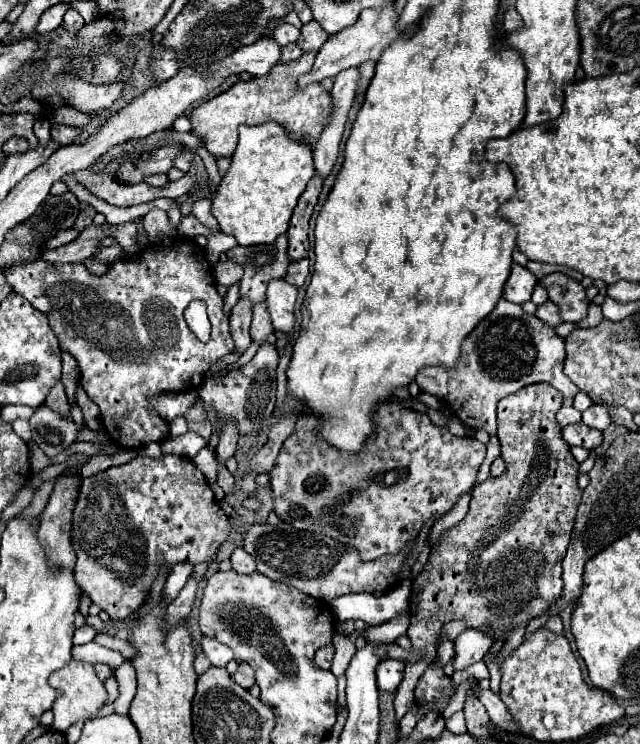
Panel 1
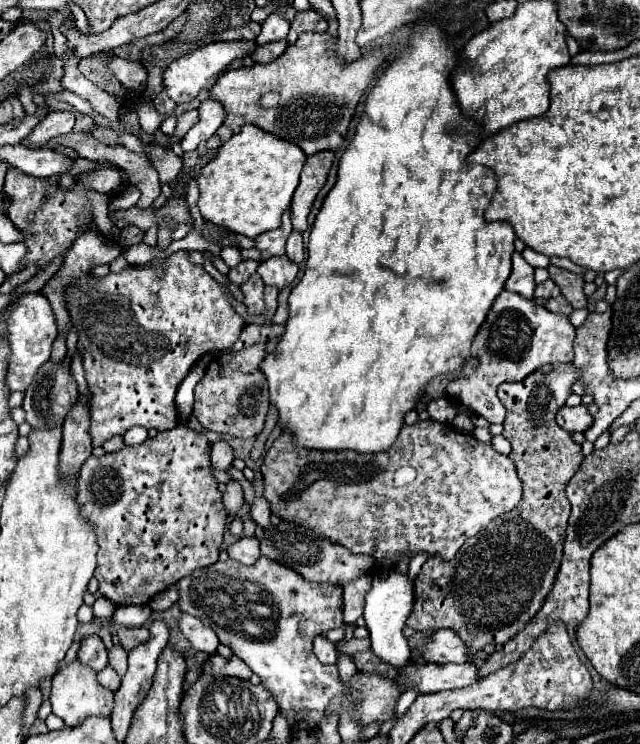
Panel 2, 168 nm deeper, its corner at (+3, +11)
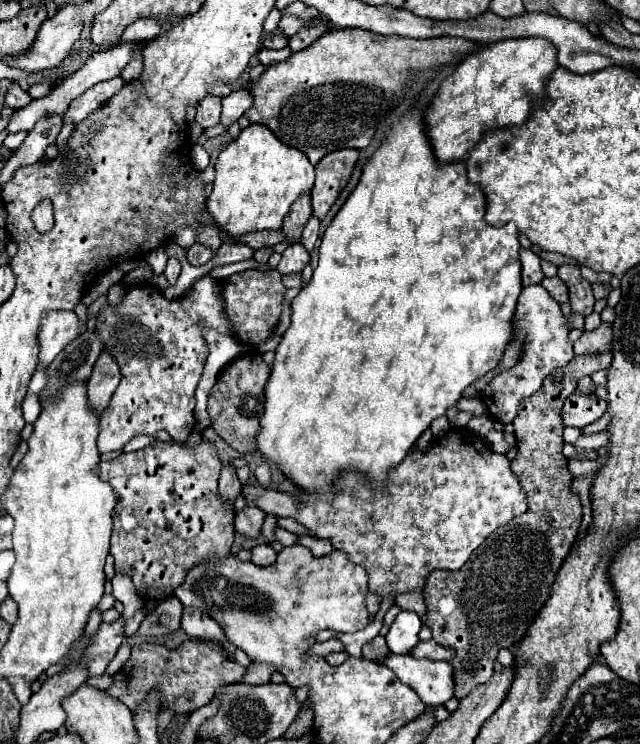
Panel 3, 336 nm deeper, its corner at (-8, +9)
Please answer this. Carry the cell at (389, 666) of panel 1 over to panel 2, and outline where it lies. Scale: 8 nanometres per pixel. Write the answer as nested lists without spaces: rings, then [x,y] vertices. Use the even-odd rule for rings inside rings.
[[[389,570],[389,572],[373,576],[373,586],[365,596],[363,618],[371,636],[371,646],[373,646],[375,656],[395,668],[401,668],[401,664],[407,664],[411,658],[411,650],[401,632],[407,616],[411,614],[411,608],[413,608],[413,582],[409,582],[407,574]]]

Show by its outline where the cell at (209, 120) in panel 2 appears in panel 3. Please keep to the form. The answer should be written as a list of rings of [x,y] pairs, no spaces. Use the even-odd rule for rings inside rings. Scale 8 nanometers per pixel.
[[[240,88],[222,98],[222,124],[230,126],[252,106],[252,94],[248,88]]]

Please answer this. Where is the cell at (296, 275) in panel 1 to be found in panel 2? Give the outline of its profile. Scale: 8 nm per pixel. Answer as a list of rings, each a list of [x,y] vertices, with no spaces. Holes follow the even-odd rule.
[[[291,232],[287,240],[287,258],[299,264],[303,260],[303,238],[297,232]]]

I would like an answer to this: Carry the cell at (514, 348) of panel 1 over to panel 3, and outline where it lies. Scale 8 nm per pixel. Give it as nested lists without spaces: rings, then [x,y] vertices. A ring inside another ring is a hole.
[[[540,284],[522,288],[514,316],[514,338],[524,340],[524,354],[520,362],[514,368],[498,374],[484,390],[484,394],[492,400],[486,402],[490,406],[488,412],[502,424],[510,424],[516,418],[520,402],[530,394],[536,394],[550,372],[566,366],[574,358],[572,344],[568,342],[568,324],[560,312],[560,304]]]

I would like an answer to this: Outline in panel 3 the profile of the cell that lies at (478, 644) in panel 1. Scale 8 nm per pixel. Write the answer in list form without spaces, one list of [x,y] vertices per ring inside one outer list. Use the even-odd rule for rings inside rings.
[[[428,640],[428,642],[418,642],[412,652],[412,656],[416,658],[428,658],[428,660],[446,660],[446,658],[452,658],[454,652],[448,650],[448,648],[440,648],[440,644]]]

